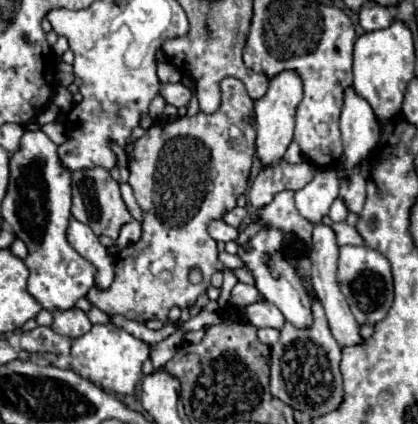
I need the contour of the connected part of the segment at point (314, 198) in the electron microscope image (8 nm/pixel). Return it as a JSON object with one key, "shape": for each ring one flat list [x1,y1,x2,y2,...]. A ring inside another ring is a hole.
{"shape":[[318,170,314,180,296,192,296,208,308,222,316,224,328,214,328,208,338,198,338,192,340,180,336,178,336,172]]}

